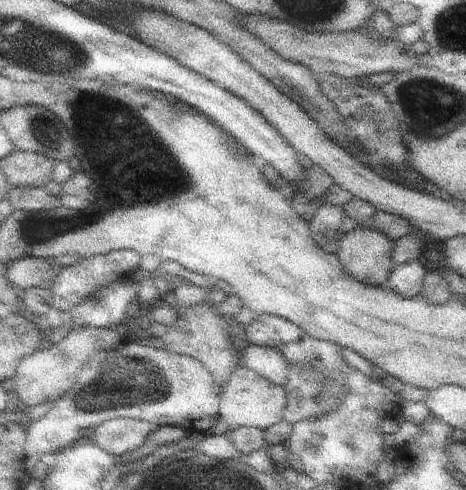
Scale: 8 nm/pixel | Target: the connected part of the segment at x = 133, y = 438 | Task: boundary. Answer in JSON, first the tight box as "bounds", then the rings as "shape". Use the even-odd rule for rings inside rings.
{"bounds":[88,418,156,457],"shape":[[[124,418],[108,419],[88,432],[88,438],[106,452],[120,457],[144,446],[156,426],[152,421]]]}

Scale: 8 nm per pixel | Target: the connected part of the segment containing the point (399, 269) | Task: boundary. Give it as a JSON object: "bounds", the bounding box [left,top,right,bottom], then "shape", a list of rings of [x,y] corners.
{"bounds":[391,260,428,298],"shape":[[[422,260],[396,264],[391,274],[392,290],[404,298],[419,296],[427,272],[428,268]]]}

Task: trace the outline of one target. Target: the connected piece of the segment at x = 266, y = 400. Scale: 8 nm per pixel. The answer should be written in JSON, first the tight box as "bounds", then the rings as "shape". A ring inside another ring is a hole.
{"bounds":[209,363,287,435],"shape":[[[242,363],[230,375],[229,381],[223,387],[219,420],[209,430],[209,434],[220,435],[227,429],[235,429],[239,426],[258,427],[265,431],[283,419],[286,405],[287,392],[283,386],[270,382]]]}

